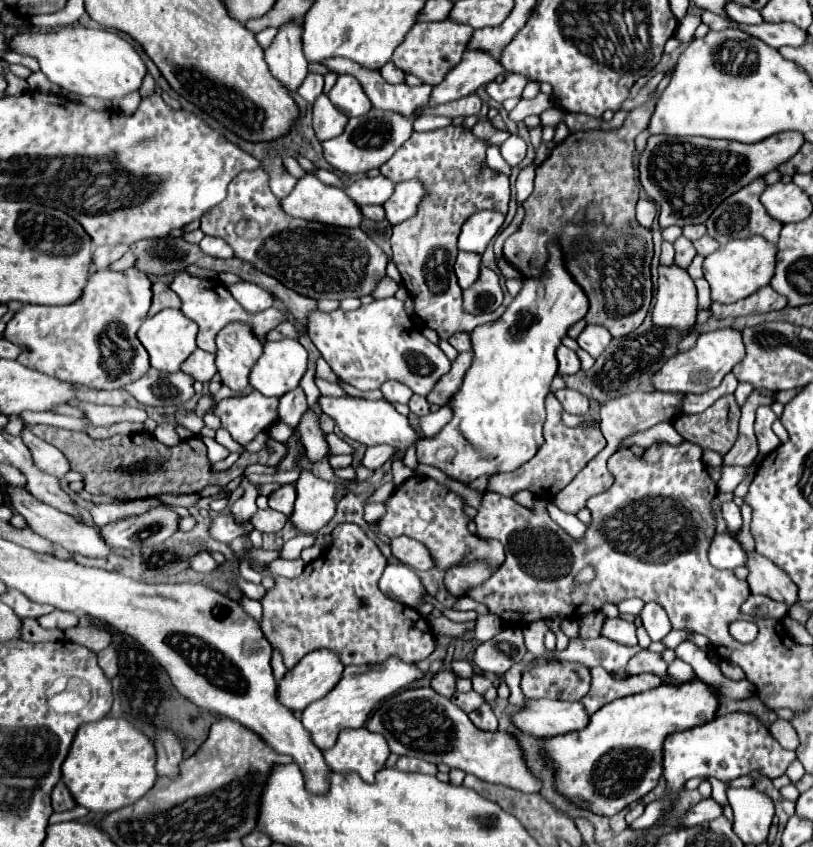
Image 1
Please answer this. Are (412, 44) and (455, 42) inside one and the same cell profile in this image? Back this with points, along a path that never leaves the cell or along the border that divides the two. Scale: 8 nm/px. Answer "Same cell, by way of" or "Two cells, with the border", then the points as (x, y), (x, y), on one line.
Same cell, by way of (436, 43), (451, 36)

